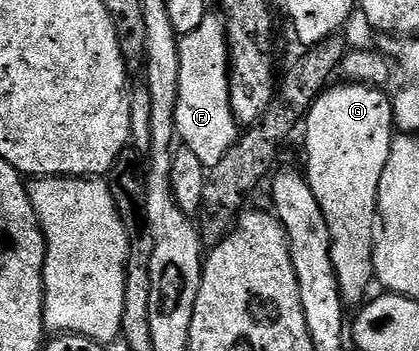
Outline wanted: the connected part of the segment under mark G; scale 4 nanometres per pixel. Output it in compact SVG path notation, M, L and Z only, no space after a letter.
M342 84L325 88L307 112L305 172L309 187L313 187L313 195L317 195L317 203L321 203L321 211L329 223L331 258L339 290L348 306L358 306L368 296L367 288L377 277L373 254L377 249L379 184L385 163L391 158L391 139L397 130L392 98L386 97L382 88Z

